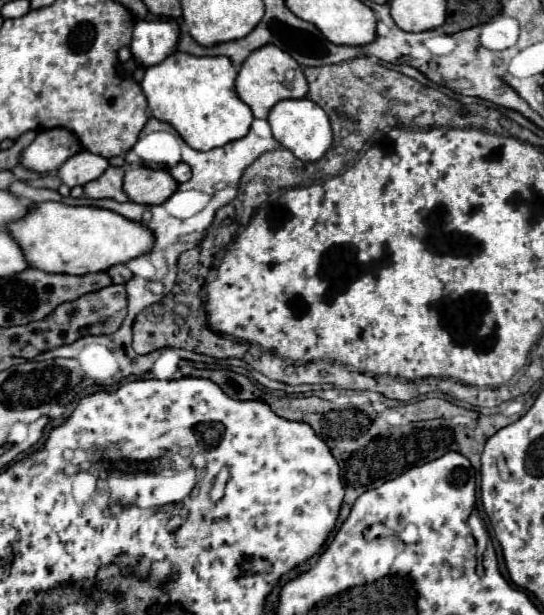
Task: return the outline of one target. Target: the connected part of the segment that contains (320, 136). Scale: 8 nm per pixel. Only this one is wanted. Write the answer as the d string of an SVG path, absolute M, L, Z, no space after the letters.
M307 97L305 99L279 101L271 109L267 121L273 129L273 137L281 143L281 147L289 149L297 159L301 159L305 163L313 163L313 161L321 159L333 143L333 131L331 131L329 117L325 115L325 111L317 103L309 101Z

